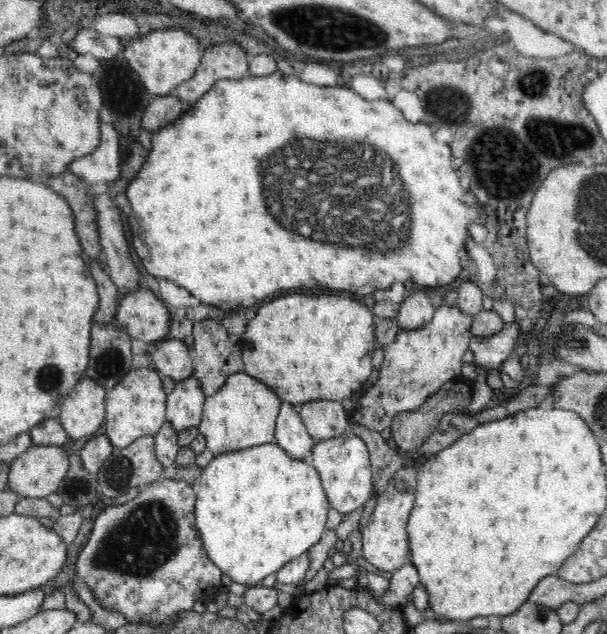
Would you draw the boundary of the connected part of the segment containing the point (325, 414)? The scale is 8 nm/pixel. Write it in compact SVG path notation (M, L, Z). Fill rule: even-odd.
M312 400L298 407L298 413L316 442L344 435L348 431L348 414L342 402Z

